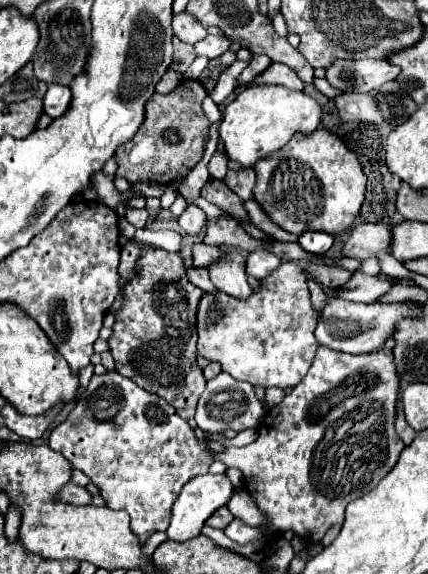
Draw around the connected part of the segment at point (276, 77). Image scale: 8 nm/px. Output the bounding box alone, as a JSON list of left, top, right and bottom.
[249,63,305,91]

